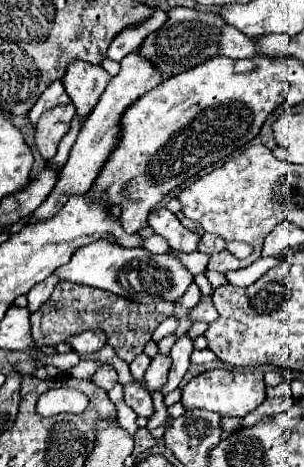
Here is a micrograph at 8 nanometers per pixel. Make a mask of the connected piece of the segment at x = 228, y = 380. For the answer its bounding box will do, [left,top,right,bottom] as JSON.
[182,370,266,416]

